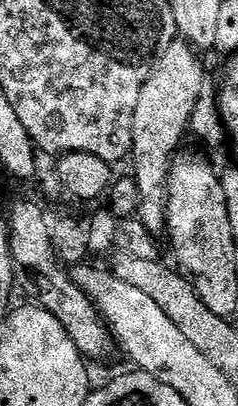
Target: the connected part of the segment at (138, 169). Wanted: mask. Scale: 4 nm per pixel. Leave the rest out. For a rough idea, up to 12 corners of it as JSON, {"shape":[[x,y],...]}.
{"shape":[[173,40],[132,121],[134,214],[168,224],[168,171],[206,84],[201,55]]}

